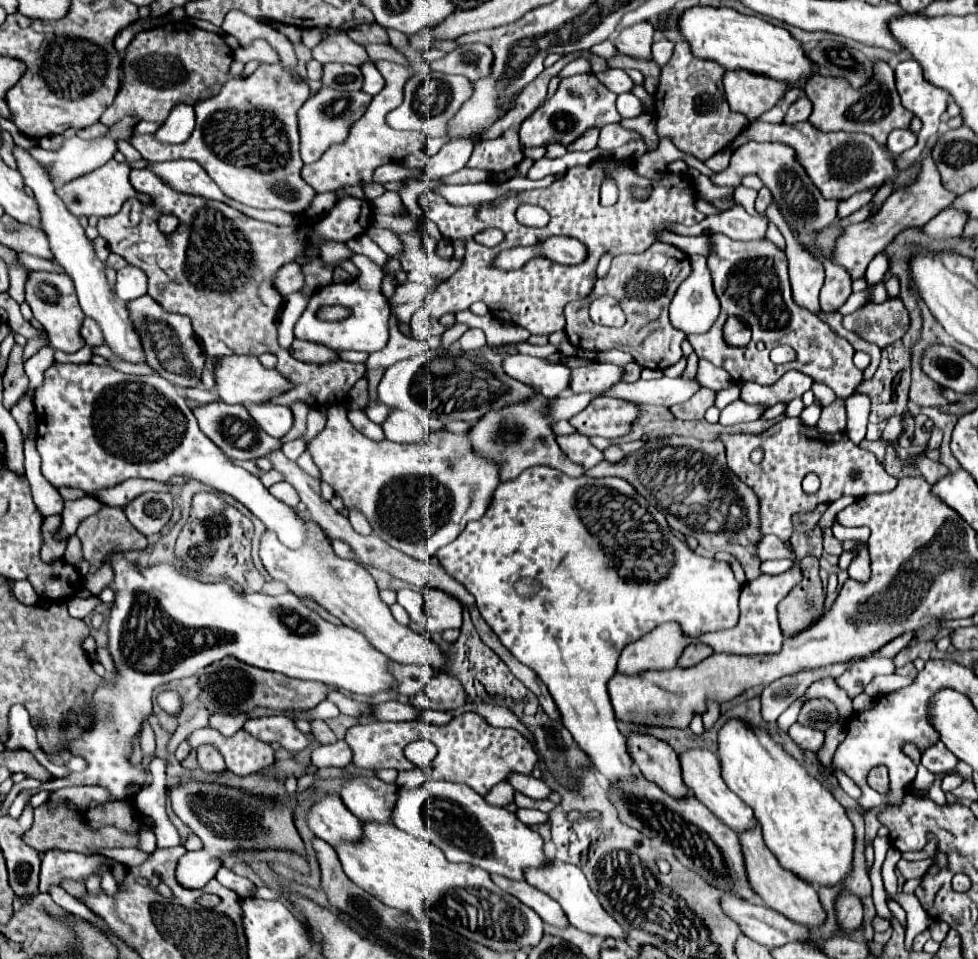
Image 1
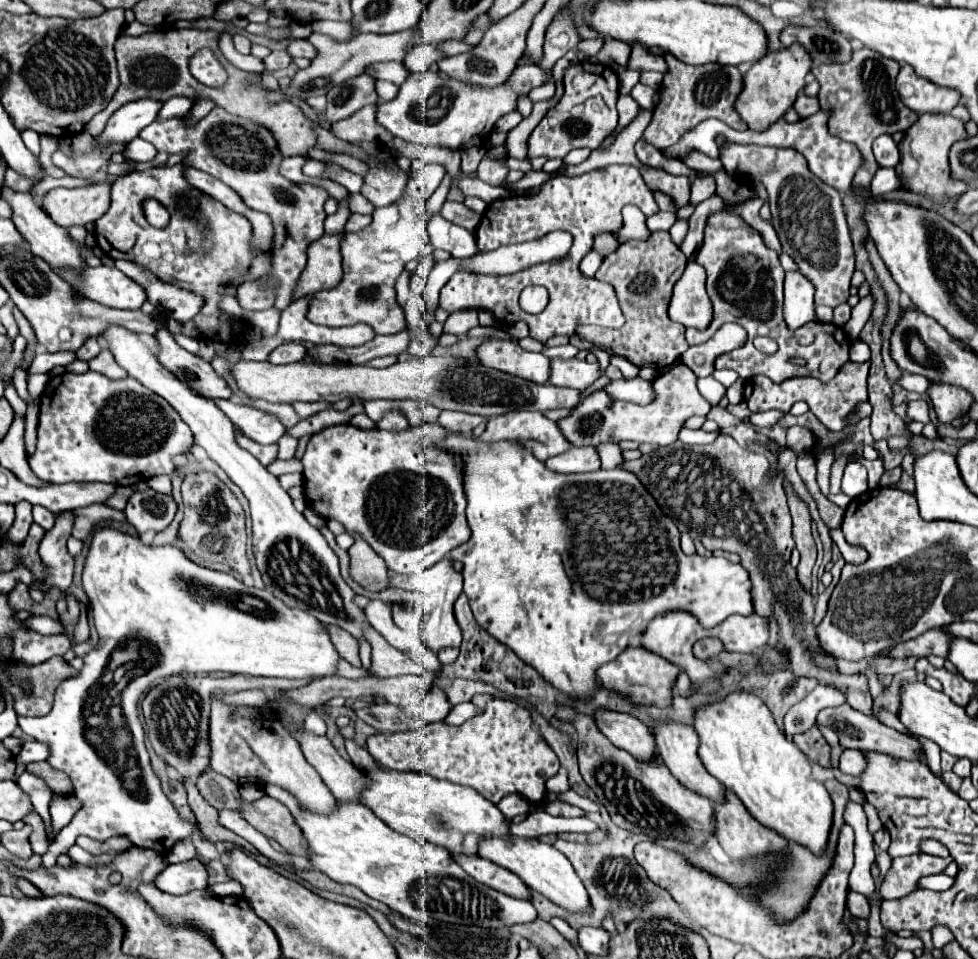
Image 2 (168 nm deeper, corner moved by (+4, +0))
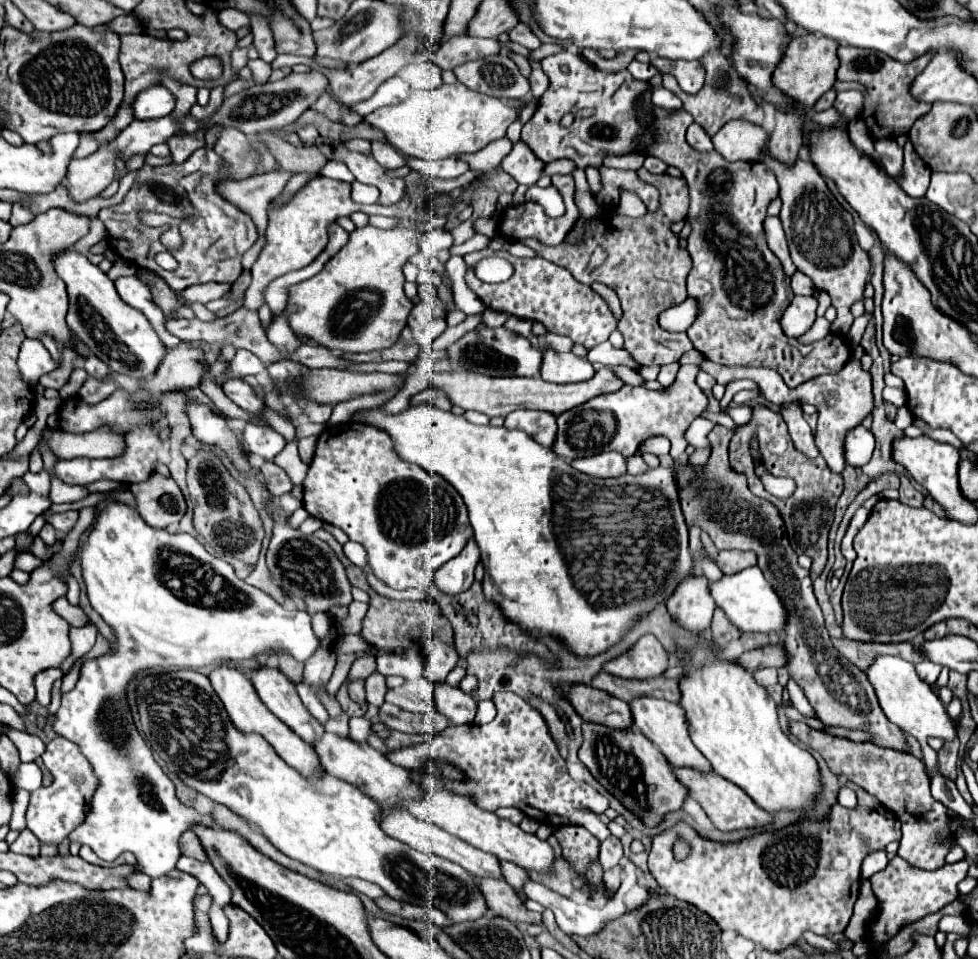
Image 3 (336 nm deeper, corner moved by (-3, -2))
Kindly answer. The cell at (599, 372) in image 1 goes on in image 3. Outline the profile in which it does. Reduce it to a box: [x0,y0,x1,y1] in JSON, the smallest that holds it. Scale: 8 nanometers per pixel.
[541,350,595,384]

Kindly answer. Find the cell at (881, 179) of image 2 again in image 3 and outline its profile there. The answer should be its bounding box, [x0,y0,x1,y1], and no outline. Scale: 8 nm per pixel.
[895,139,929,198]

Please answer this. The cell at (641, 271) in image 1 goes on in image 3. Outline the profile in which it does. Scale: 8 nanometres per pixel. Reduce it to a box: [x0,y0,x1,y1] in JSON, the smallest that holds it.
[521,168,693,366]

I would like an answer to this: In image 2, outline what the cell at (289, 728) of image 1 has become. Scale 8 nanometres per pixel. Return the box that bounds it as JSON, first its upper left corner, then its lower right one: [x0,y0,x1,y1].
[304,712,326,736]

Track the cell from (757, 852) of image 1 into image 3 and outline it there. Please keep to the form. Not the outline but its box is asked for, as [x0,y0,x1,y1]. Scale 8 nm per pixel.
[671,766,771,830]

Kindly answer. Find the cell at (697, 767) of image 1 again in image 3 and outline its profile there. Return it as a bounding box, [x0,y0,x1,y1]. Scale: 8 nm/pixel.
[629,698,711,772]

